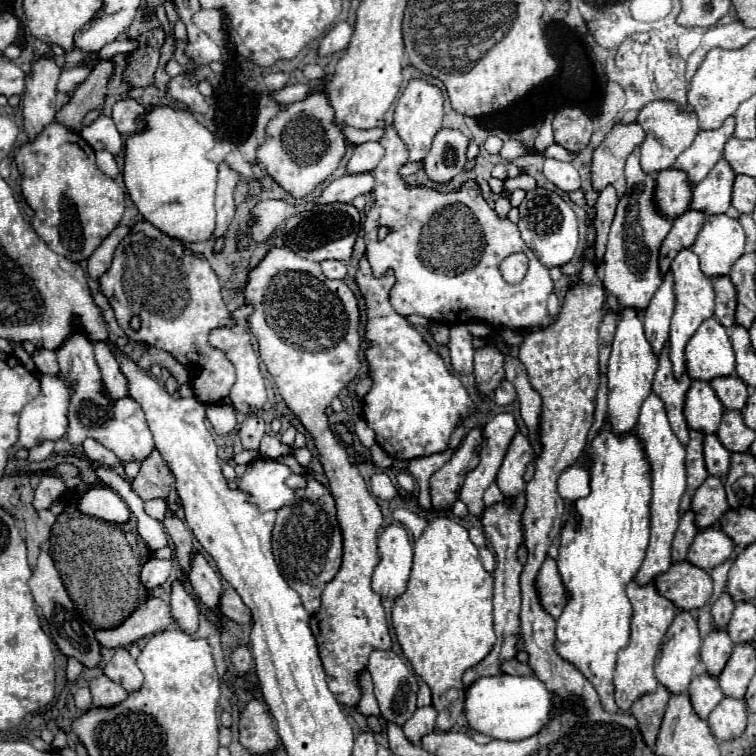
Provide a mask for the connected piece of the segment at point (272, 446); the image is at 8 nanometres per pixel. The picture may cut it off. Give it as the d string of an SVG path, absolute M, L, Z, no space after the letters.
M265 435L265 437L261 439L259 451L261 451L261 455L265 455L265 457L277 459L279 455L283 455L283 449L289 453L289 447L287 447L287 445L283 447L283 443L277 439L277 435Z

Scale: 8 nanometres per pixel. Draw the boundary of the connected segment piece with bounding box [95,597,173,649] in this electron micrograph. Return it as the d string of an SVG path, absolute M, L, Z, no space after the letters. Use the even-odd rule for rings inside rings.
M149 597L121 625L113 629L99 629L95 631L95 637L99 639L101 647L117 649L117 647L127 647L145 635L163 631L171 623L173 619L171 619L169 605L161 599Z

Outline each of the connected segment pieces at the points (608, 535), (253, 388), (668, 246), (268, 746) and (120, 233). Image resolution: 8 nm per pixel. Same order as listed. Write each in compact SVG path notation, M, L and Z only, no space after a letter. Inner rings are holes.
M605 425L599 437L593 439L589 447L593 457L591 465L591 493L585 499L573 503L569 513L579 513L581 521L575 523L569 517L561 531L561 547L557 557L557 567L567 591L567 605L557 619L557 643L555 651L563 655L571 665L575 665L587 681L599 693L605 711L615 713L617 705L613 701L613 673L617 667L617 653L629 643L629 623L631 623L631 603L627 599L625 587L637 575L645 549L649 543L649 499L651 499L651 477L649 461L643 453L641 441L635 433L617 437L611 427Z
M243 305L239 311L233 313L235 319L235 327L231 329L213 329L209 335L209 343L221 351L227 353L227 357L233 361L235 369L237 369L237 381L231 389L231 401L235 411L243 413L243 415L253 415L257 411L261 411L267 403L267 391L265 391L265 383L263 383L263 375L259 369L259 359L257 353L253 351L251 343L249 343L249 333L247 333L247 317L251 315L253 307L251 305Z
M685 211L677 219L673 219L673 227L665 237L659 253L659 269L663 275L669 271L671 261L679 251L683 251L683 247L693 247L703 221L705 215L701 211Z
M261 697L251 699L239 713L239 741L253 755L265 755L281 747L273 715Z
M119 225L119 227L115 227L115 231L95 249L95 253L93 253L93 255L89 257L89 261L87 261L87 273L89 273L91 279L99 279L99 277L107 271L107 267L111 265L115 247L119 245L119 241L121 241L127 233L129 233L129 227Z

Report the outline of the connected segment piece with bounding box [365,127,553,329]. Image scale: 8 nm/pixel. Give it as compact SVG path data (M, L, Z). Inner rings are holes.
M385 127L379 143L385 155L373 171L377 181L375 205L365 221L365 243L373 275L379 277L391 267L397 277L391 289L395 311L405 317L417 313L445 325L471 319L511 329L549 325L553 317L547 313L547 297L553 291L553 281L549 269L539 263L519 237L517 225L509 219L499 219L473 181L467 181L455 193L405 187L397 173L407 159L405 143L393 127ZM379 225L391 227L391 233L383 241L377 241L375 235ZM511 253L525 253L529 259L527 277L519 285L509 285L499 273L501 261Z

